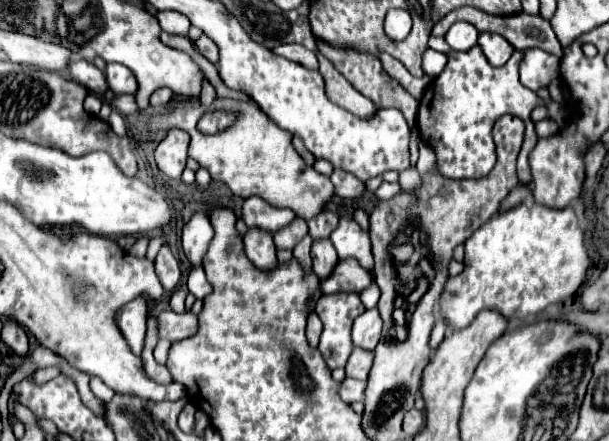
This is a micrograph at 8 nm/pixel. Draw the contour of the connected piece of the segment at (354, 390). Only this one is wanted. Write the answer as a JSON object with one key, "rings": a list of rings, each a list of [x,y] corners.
{"rings":[[[346,377],[340,383],[340,399],[344,399],[346,403],[362,401],[364,399],[364,389],[366,389],[366,381],[358,381],[358,379]]]}

